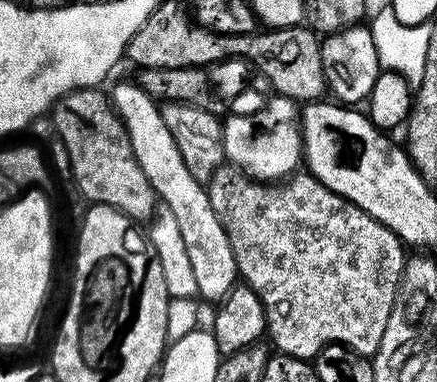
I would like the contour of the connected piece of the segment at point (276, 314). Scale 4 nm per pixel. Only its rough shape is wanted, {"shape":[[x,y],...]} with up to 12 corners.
{"shape":[[314,176],[208,181],[269,343],[372,358],[407,249]]}

